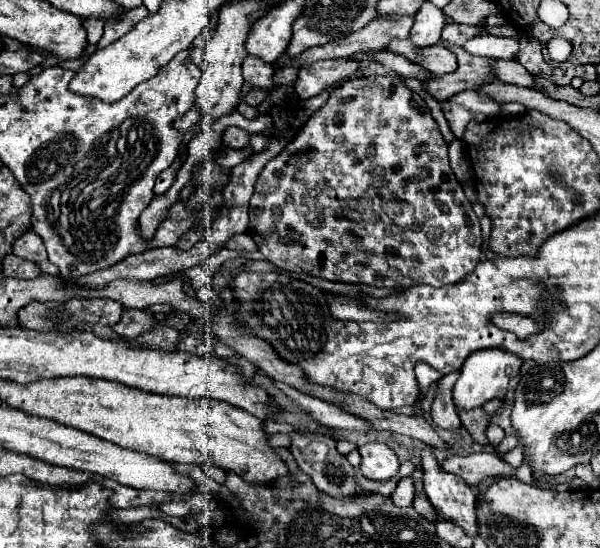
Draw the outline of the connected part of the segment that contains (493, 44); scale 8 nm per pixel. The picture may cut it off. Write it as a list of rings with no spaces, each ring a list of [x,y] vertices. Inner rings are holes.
[[[481,33],[463,45],[467,53],[487,59],[511,59],[517,47],[519,47],[517,37],[495,37],[489,33]]]

